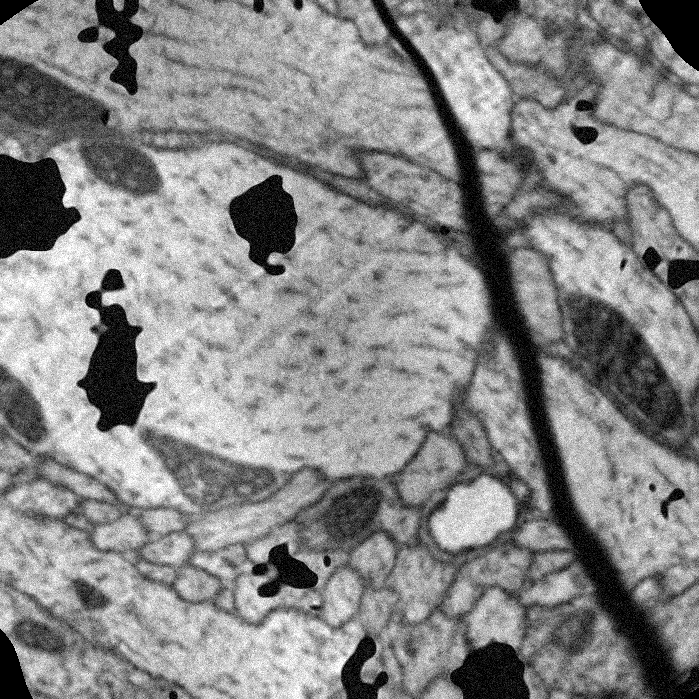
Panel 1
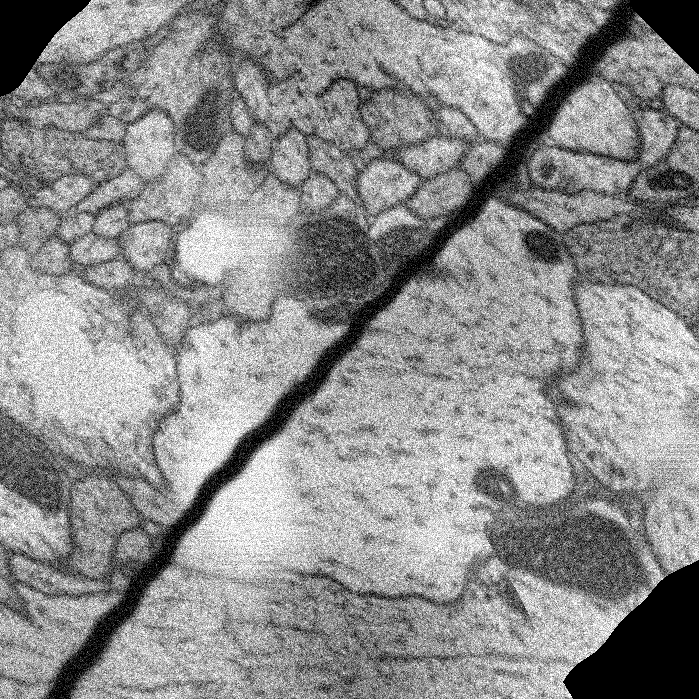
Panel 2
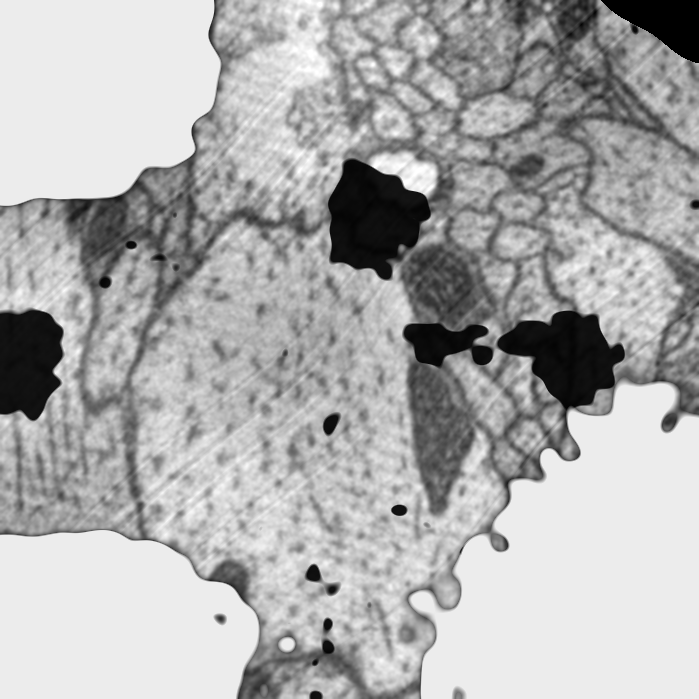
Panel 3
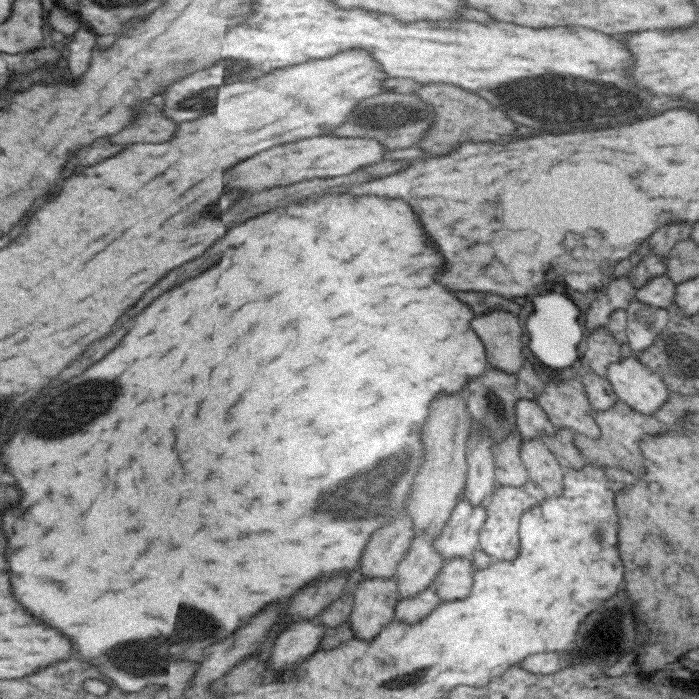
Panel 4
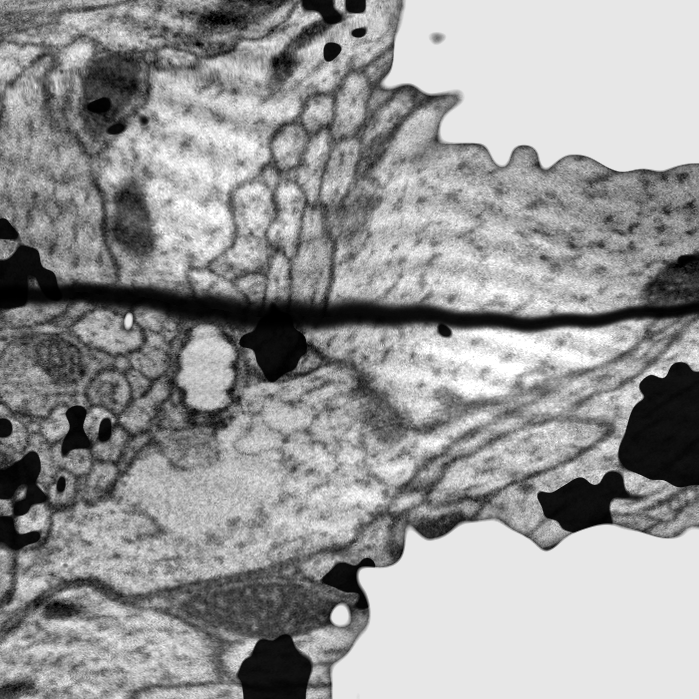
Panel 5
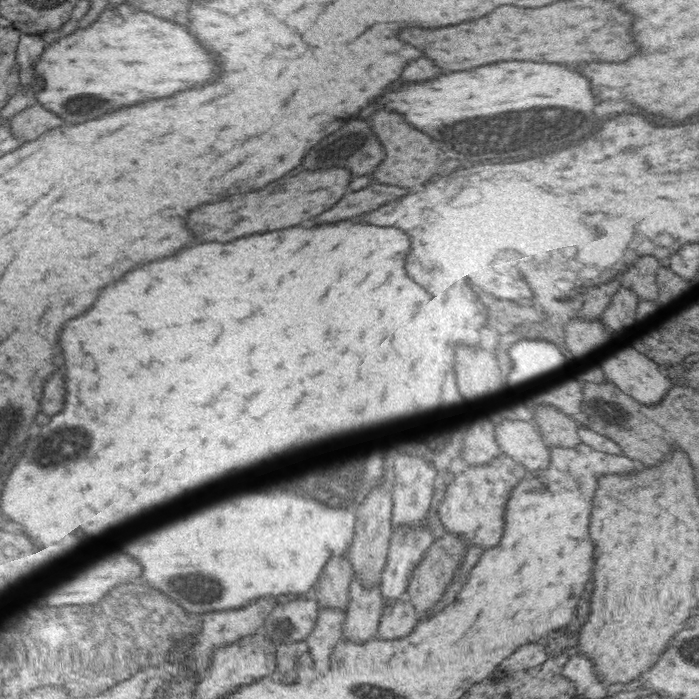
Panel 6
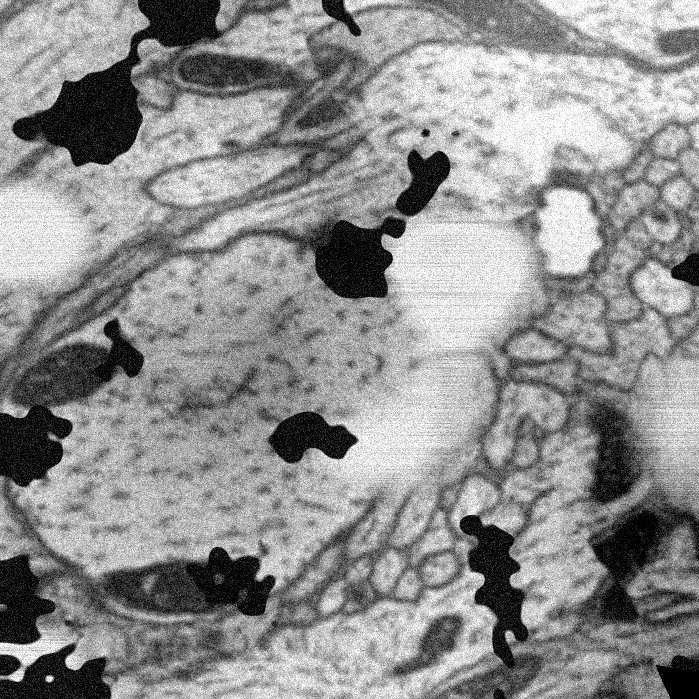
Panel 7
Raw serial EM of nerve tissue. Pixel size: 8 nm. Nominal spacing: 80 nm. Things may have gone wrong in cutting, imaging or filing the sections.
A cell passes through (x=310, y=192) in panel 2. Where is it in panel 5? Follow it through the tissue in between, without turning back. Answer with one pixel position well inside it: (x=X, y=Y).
(x=253, y=284)

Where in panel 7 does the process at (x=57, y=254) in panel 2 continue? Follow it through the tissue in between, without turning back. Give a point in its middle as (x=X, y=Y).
(x=666, y=147)

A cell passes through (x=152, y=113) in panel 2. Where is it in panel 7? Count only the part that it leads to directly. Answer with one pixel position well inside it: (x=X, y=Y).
(x=661, y=289)

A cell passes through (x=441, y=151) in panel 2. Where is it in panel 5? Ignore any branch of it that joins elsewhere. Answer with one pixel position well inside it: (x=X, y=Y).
(x=289, y=203)

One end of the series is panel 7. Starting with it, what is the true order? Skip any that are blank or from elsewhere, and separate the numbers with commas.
7, 5, 4, 1, 3, 6, 2

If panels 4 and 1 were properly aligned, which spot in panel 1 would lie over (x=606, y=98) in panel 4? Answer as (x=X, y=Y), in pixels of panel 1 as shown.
(x=645, y=379)

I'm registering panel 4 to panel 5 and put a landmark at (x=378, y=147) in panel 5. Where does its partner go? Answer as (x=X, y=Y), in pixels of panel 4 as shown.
(x=339, y=548)

